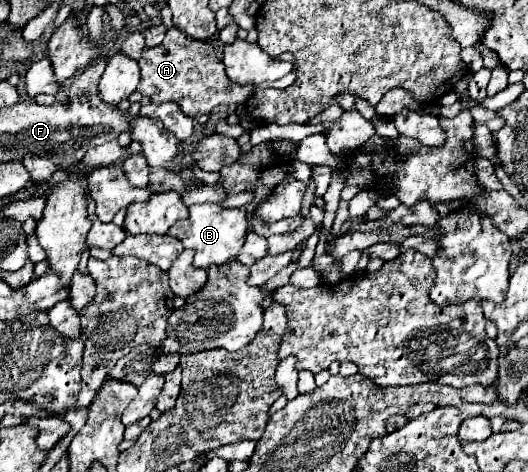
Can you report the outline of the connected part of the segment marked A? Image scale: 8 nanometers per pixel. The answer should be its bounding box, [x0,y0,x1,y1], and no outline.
[138,28,252,118]

